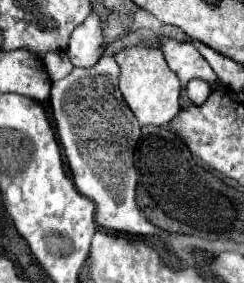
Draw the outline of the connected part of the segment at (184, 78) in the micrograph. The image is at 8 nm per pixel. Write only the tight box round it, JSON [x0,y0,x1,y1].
[162,40,222,90]

